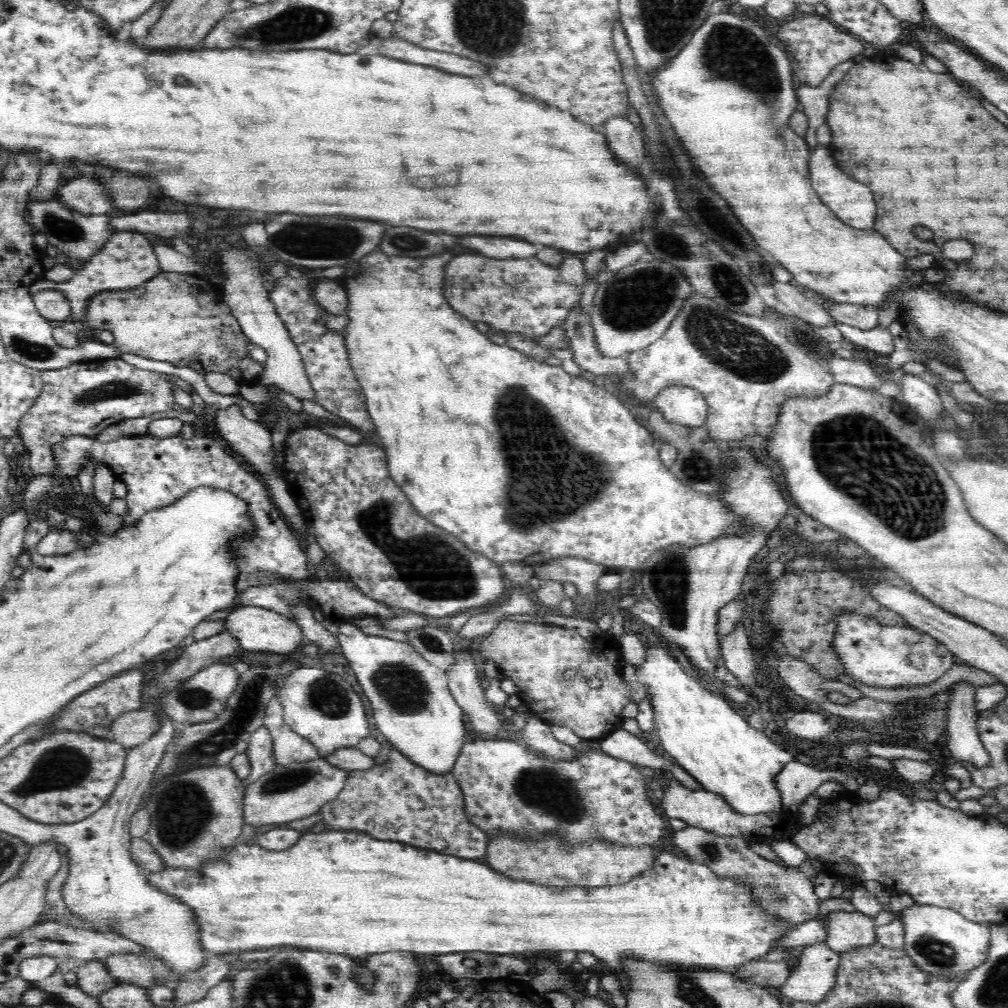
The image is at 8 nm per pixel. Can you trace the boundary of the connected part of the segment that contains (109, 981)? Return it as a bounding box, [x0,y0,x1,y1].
[77,960,120,997]

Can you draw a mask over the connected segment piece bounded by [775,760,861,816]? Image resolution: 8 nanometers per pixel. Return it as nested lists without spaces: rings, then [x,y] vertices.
[[[792,760],[776,775],[776,788],[779,790],[783,810],[790,812],[791,816],[800,816],[798,806],[810,794],[816,793],[818,787],[824,782],[839,782],[847,791],[857,792],[861,786],[852,776],[838,769],[818,769],[797,760]]]

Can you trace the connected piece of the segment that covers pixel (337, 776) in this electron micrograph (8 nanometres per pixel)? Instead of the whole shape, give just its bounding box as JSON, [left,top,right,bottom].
[242,758,348,824]

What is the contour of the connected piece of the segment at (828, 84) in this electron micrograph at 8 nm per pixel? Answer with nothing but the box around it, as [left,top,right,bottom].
[796,59,854,150]

